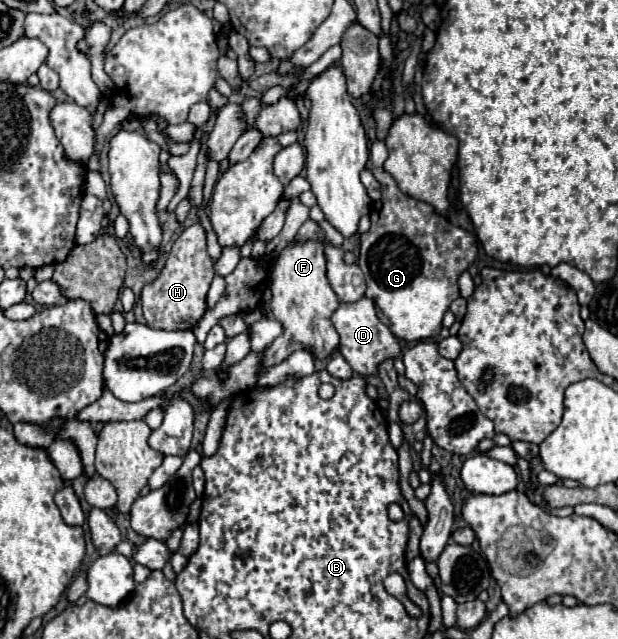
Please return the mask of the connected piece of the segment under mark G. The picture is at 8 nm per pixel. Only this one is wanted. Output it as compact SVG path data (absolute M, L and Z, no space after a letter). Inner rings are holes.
M376 139L370 147L370 169L382 183L382 199L372 213L370 231L360 235L358 267L368 285L366 297L390 319L390 331L398 339L432 339L440 333L442 317L450 309L450 303L460 297L458 277L476 259L478 241L472 233L440 217L428 203L404 195L396 179L384 171L386 159L386 145Z

